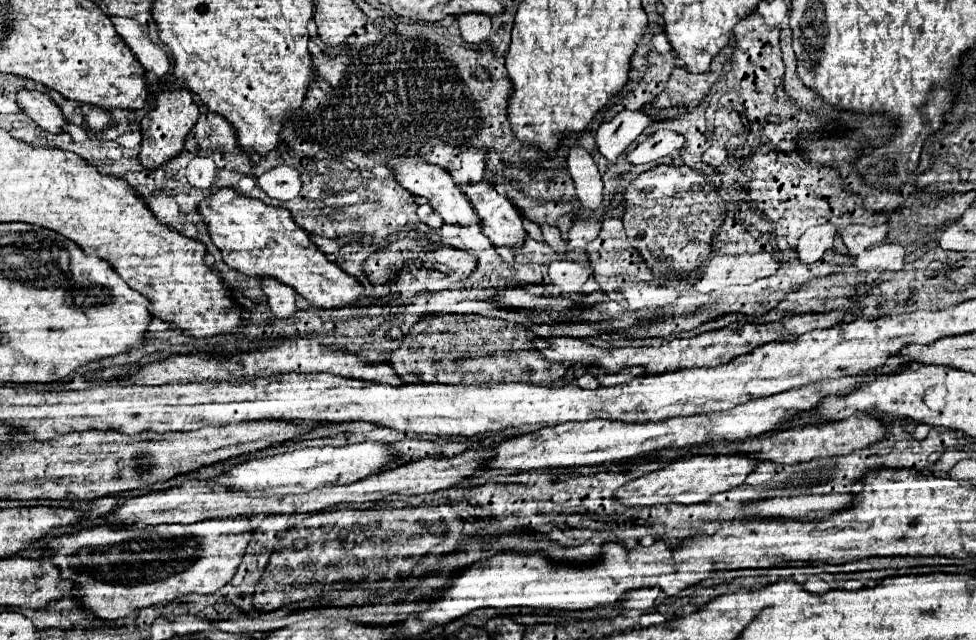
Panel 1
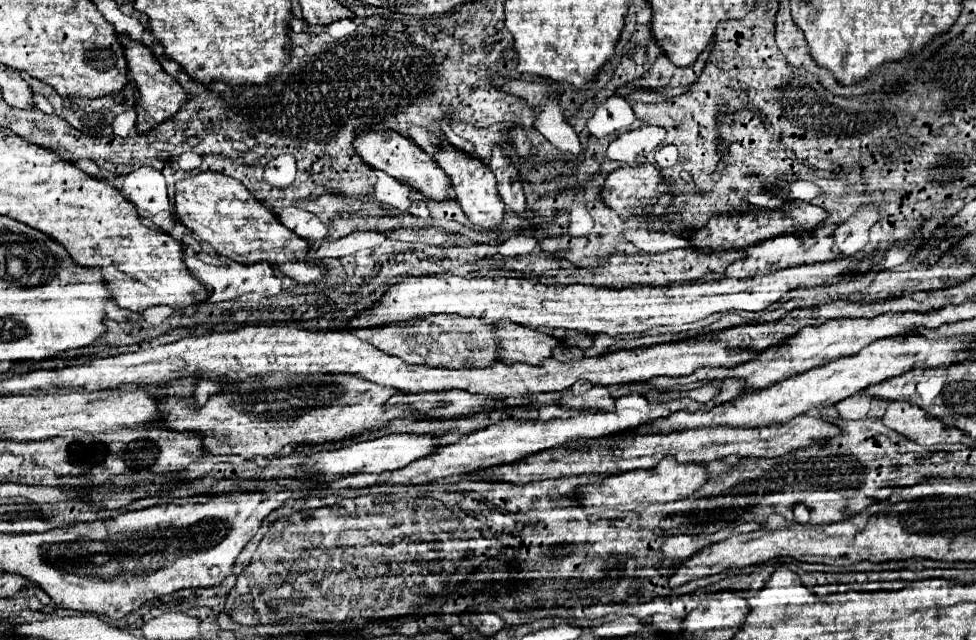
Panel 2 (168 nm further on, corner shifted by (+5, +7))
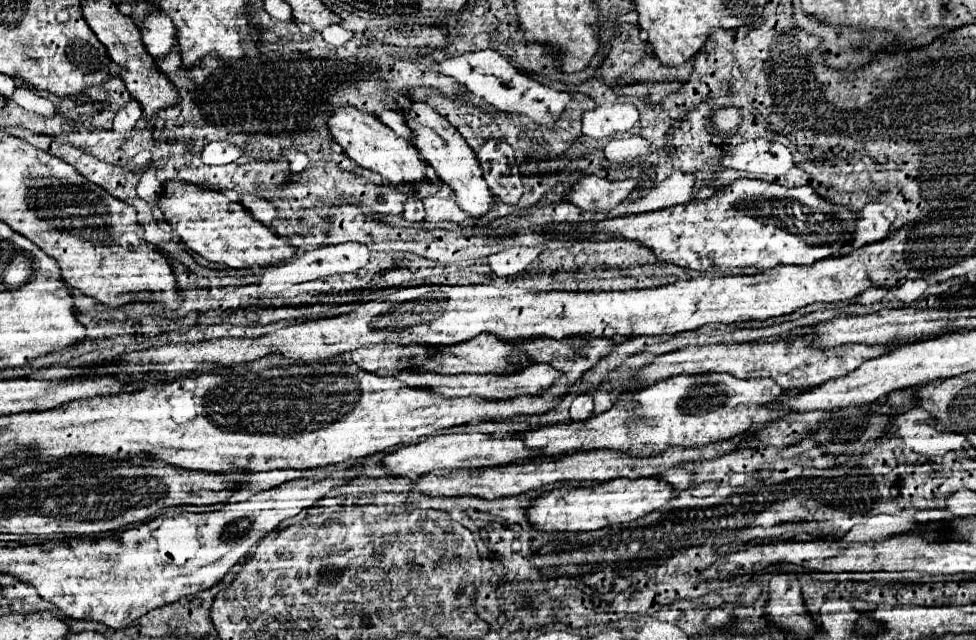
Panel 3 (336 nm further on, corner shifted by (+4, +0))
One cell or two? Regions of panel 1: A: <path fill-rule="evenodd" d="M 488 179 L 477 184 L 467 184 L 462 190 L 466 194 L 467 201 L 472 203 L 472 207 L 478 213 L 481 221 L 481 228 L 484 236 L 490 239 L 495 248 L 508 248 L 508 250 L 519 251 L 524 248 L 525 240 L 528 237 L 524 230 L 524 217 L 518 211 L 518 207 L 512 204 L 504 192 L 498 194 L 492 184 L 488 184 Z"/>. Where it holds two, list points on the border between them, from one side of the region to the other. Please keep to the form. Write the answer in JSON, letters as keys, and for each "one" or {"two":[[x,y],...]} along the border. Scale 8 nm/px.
{"A":"one"}

